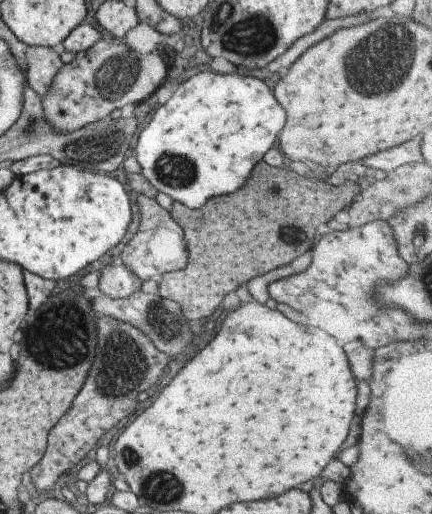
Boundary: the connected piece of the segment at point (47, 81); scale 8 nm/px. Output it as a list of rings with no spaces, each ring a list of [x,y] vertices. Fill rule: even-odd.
[[[27,46],[25,49],[27,66],[27,83],[40,96],[49,91],[53,83],[53,75],[59,73],[63,67],[63,61],[60,57],[60,49],[49,46]]]

